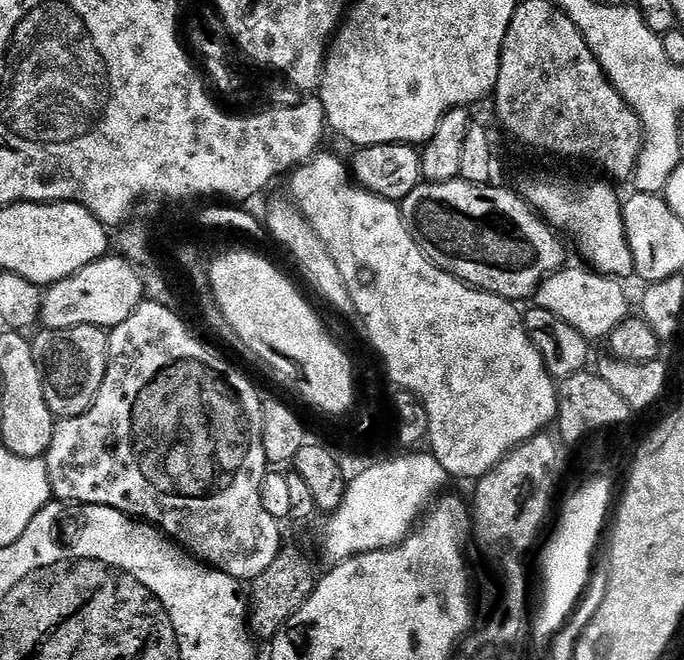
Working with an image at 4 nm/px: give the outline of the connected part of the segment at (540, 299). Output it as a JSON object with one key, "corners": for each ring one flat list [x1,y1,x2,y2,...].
{"corners":[[565,266,549,272,534,293,534,304,574,326,588,341,603,341,630,314,628,292,617,277,606,276,588,266,579,267]]}

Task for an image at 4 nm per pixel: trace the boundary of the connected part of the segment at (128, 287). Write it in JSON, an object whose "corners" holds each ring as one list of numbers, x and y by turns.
{"corners":[[105,254,70,278,51,285,43,293,40,320,44,328,69,328,93,324,105,330,118,327,145,299,144,277,135,264,120,254]]}

